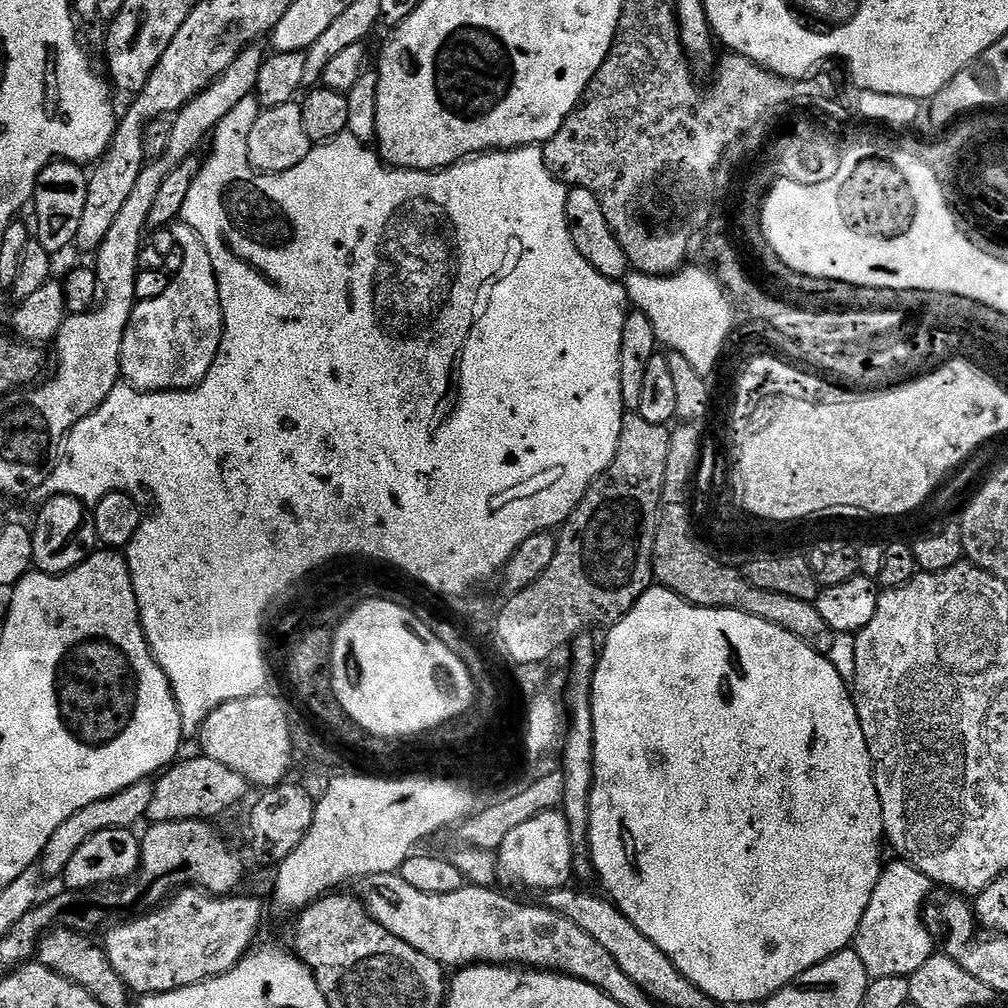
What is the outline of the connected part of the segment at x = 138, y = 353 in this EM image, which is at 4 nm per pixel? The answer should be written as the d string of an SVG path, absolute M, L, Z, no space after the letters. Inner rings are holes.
M177 222L171 225L171 229L176 246L184 255L182 270L171 277L166 294L156 300L142 300L137 303L122 338L120 374L139 392L187 392L198 387L210 374L224 337L222 302L214 262L210 262L210 250L206 250L202 238L190 225Z

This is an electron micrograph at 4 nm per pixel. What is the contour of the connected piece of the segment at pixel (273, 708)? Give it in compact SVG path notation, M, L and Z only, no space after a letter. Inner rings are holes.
M257 694L220 704L200 728L199 751L214 762L222 762L226 770L242 774L257 789L276 788L289 779L294 751L290 738L290 712L276 696Z

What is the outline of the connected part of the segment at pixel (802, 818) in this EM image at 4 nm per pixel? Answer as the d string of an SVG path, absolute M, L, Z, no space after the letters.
M659 586L647 588L638 598L638 602L628 611L617 624L607 629L608 637L602 640L602 651L596 661L596 672L592 676L592 721L594 722L594 762L592 763L592 789L590 790L590 822L588 823L588 856L592 861L595 875L600 875L600 884L605 888L607 899L615 904L617 910L626 914L666 958L698 990L706 993L717 1005L724 1004L756 1004L770 999L775 992L782 990L792 981L797 980L806 970L829 960L834 954L845 951L855 941L859 923L862 922L875 884L879 880L882 859L880 860L880 844L885 843L884 819L882 818L882 802L876 789L876 774L872 770L870 750L866 746L866 738L862 734L862 726L858 722L856 703L846 680L843 680L841 669L835 668L823 652L816 652L806 642L794 638L786 630L766 622L762 618L754 618L745 612L729 608L695 608L687 604L678 594Z

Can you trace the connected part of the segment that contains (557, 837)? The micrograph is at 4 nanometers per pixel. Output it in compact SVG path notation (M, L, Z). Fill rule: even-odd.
M553 810L522 822L518 830L506 834L506 842L498 850L498 864L520 884L528 888L540 888L541 893L563 888L574 876L574 853L568 823L563 811Z

